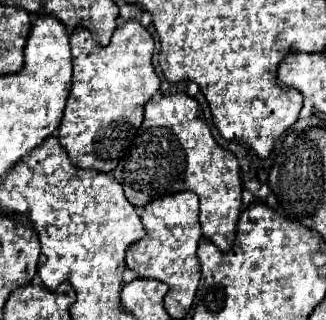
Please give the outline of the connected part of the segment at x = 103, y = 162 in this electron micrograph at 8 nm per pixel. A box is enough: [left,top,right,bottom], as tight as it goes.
[58,20,160,172]

